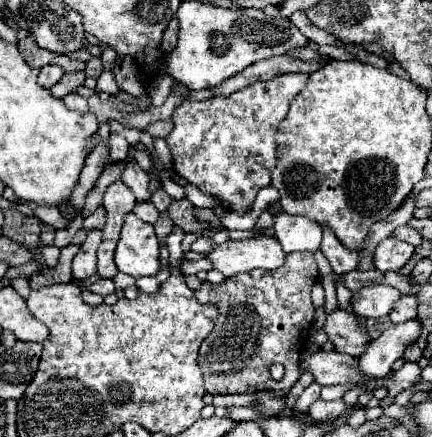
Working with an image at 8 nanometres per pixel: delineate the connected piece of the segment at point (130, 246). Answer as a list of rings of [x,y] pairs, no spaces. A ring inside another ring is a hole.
[[[127,213],[121,239],[115,249],[115,263],[121,273],[143,277],[159,271],[159,241],[153,225],[141,221],[135,213]]]

